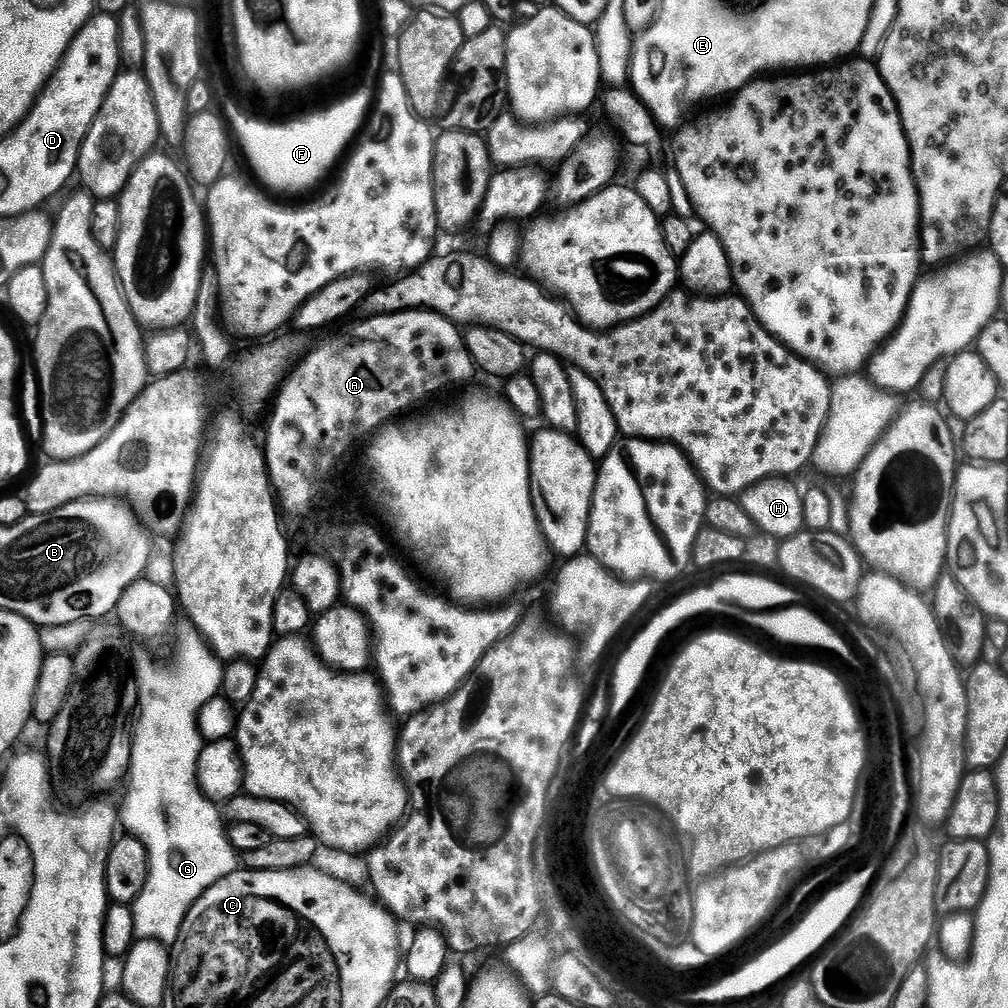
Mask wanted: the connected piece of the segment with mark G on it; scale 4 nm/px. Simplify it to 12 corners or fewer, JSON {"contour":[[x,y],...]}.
{"contour":[[203,636],[138,672],[122,824],[148,847],[131,905],[173,945],[237,871],[196,780],[196,715],[224,687]]}

